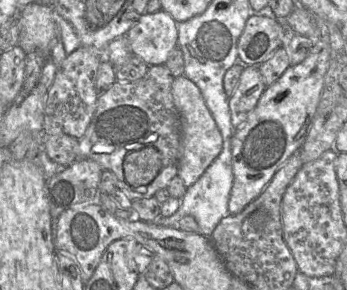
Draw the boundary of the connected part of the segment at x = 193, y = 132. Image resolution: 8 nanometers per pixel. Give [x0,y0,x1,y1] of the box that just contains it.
[172,75,222,188]

